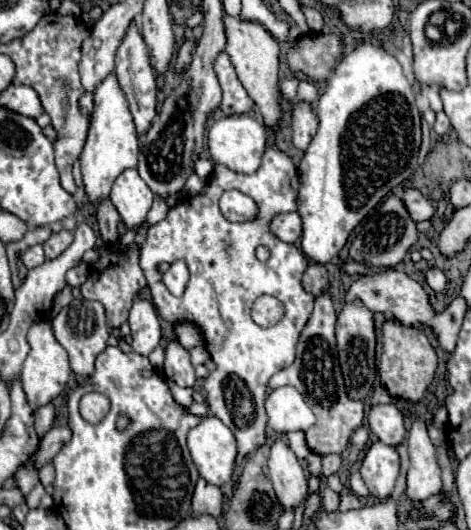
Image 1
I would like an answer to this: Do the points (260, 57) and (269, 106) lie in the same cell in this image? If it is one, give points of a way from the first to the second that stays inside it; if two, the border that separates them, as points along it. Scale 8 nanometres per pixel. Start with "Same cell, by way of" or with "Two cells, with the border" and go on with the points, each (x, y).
Same cell, by way of (262, 82)

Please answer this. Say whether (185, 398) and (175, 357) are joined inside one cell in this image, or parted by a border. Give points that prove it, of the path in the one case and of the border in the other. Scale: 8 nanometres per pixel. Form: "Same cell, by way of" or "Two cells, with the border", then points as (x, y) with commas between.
Two cells, with the border (163, 371), (165, 372), (165, 375), (168, 376), (169, 379), (172, 379), (178, 386), (181, 386), (182, 388), (194, 389)

